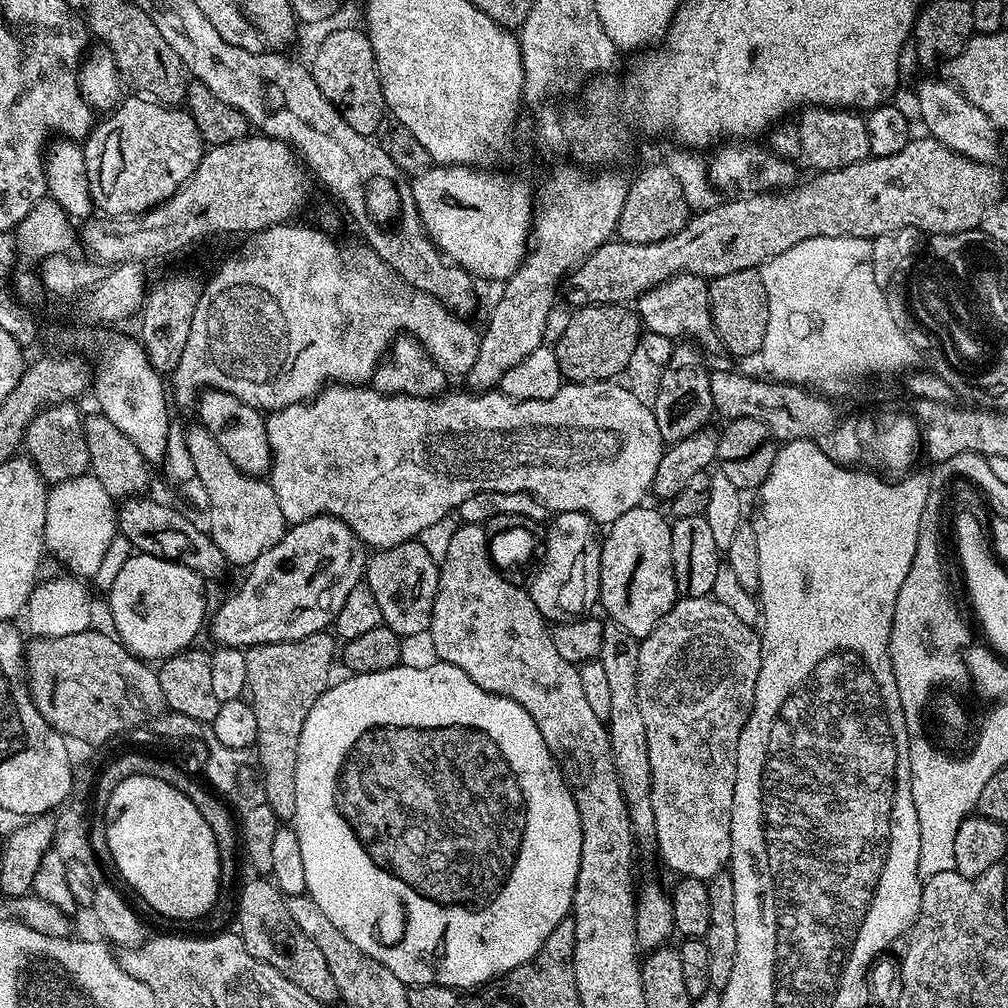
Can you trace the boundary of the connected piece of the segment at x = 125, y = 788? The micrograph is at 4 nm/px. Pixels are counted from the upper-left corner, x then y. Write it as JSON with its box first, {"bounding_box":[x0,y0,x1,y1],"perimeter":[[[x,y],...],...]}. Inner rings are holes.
{"bounding_box":[102,776,222,920],"perimeter":[[[131,776],[113,790],[102,812],[104,840],[108,843],[108,852],[121,878],[158,915],[168,920],[196,920],[215,906],[222,875],[218,846],[206,818],[198,814],[198,806],[194,806],[194,802],[190,802],[182,790],[174,790],[174,786],[153,776]]]}

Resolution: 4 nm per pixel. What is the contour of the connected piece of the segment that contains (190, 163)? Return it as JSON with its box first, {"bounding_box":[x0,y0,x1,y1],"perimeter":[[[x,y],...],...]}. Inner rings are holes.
{"bounding_box":[83,94,206,217],"perimeter":[[[132,94],[129,100],[121,99],[108,117],[93,127],[83,145],[92,201],[105,217],[149,212],[169,200],[196,173],[206,145],[187,110]]]}

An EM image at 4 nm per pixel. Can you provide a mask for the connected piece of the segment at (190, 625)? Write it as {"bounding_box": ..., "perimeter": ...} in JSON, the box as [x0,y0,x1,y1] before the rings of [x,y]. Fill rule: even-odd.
{"bounding_box":[106,554,206,662],"perimeter":[[[133,554],[122,566],[122,570],[118,570],[118,578],[114,578],[114,586],[106,594],[108,612],[112,615],[113,626],[116,627],[115,638],[145,662],[163,662],[175,652],[185,651],[195,641],[192,639],[199,634],[200,627],[203,624],[205,627],[206,624],[204,588],[206,581],[197,572],[179,562],[170,562],[157,556]]]}

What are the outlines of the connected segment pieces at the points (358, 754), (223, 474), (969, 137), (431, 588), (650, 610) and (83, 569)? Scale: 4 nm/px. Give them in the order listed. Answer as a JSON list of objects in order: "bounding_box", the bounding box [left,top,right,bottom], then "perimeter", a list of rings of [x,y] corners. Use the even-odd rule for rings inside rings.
[{"bounding_box":[291,662,582,990],"perimeter":[[[443,662],[431,663],[425,668],[397,666],[374,674],[349,675],[347,677],[349,680],[337,679],[322,694],[322,698],[314,702],[314,710],[306,714],[306,726],[302,726],[302,738],[298,742],[298,770],[294,774],[294,814],[291,823],[298,834],[298,846],[302,849],[302,862],[306,869],[306,886],[308,887],[307,895],[311,896],[318,910],[322,910],[322,914],[326,914],[326,918],[330,918],[330,922],[334,922],[334,926],[338,926],[338,930],[342,930],[342,934],[346,934],[346,938],[354,942],[354,946],[358,946],[358,950],[362,950],[362,954],[382,962],[382,966],[386,966],[386,970],[390,970],[390,974],[394,974],[394,978],[398,978],[406,986],[441,984],[447,988],[472,990],[481,984],[487,984],[489,980],[495,980],[503,972],[514,970],[514,966],[522,966],[522,962],[534,958],[542,942],[550,938],[550,930],[554,930],[554,926],[558,926],[558,922],[562,922],[571,913],[578,866],[582,858],[582,826],[578,806],[572,797],[572,789],[569,788],[568,781],[564,779],[556,757],[550,754],[542,734],[538,734],[538,726],[534,726],[534,718],[530,718],[530,714],[526,714],[526,710],[522,710],[518,702],[482,690],[482,686],[478,686],[474,678],[458,670],[458,666]]]},{"bounding_box":[185,427,286,565],"perimeter":[[[189,427],[185,431],[185,442],[196,470],[195,479],[206,486],[206,528],[213,542],[218,550],[222,550],[229,565],[253,564],[258,554],[266,554],[266,550],[270,550],[270,546],[277,544],[285,534],[286,521],[282,506],[278,506],[278,494],[274,494],[267,479],[248,476],[238,466],[234,466],[234,462],[230,462],[230,457],[222,451],[222,446],[214,442],[205,428]]]},{"bounding_box":[916,78,1000,164],"perimeter":[[[944,78],[922,81],[916,92],[916,104],[920,107],[920,120],[928,127],[927,135],[931,139],[942,142],[966,158],[977,160],[979,164],[997,163],[1000,144],[996,141],[996,125],[990,122],[990,118],[986,118],[986,114],[982,114],[982,110],[978,110],[978,106],[974,106],[974,102],[966,99],[955,84]]]},{"bounding_box":[363,539,439,638],"perimeter":[[[414,539],[373,551],[366,560],[363,583],[370,586],[378,602],[378,610],[382,610],[383,627],[394,630],[394,634],[401,638],[423,637],[432,624],[439,577],[439,563],[430,558],[426,546],[422,546],[419,539]]]},{"bounding_box":[600,506,676,638],"perimeter":[[[641,506],[634,510],[626,510],[622,518],[615,520],[607,529],[600,546],[600,598],[608,611],[607,619],[624,628],[630,635],[637,638],[649,636],[656,629],[658,622],[676,603],[676,579],[672,565],[672,526],[656,508]]]},{"bounding_box":[45,475,117,578],"perimeter":[[[94,475],[76,476],[73,480],[64,480],[49,489],[46,502],[45,547],[69,569],[69,573],[80,578],[94,578],[107,547],[117,534],[116,502]]]}]

